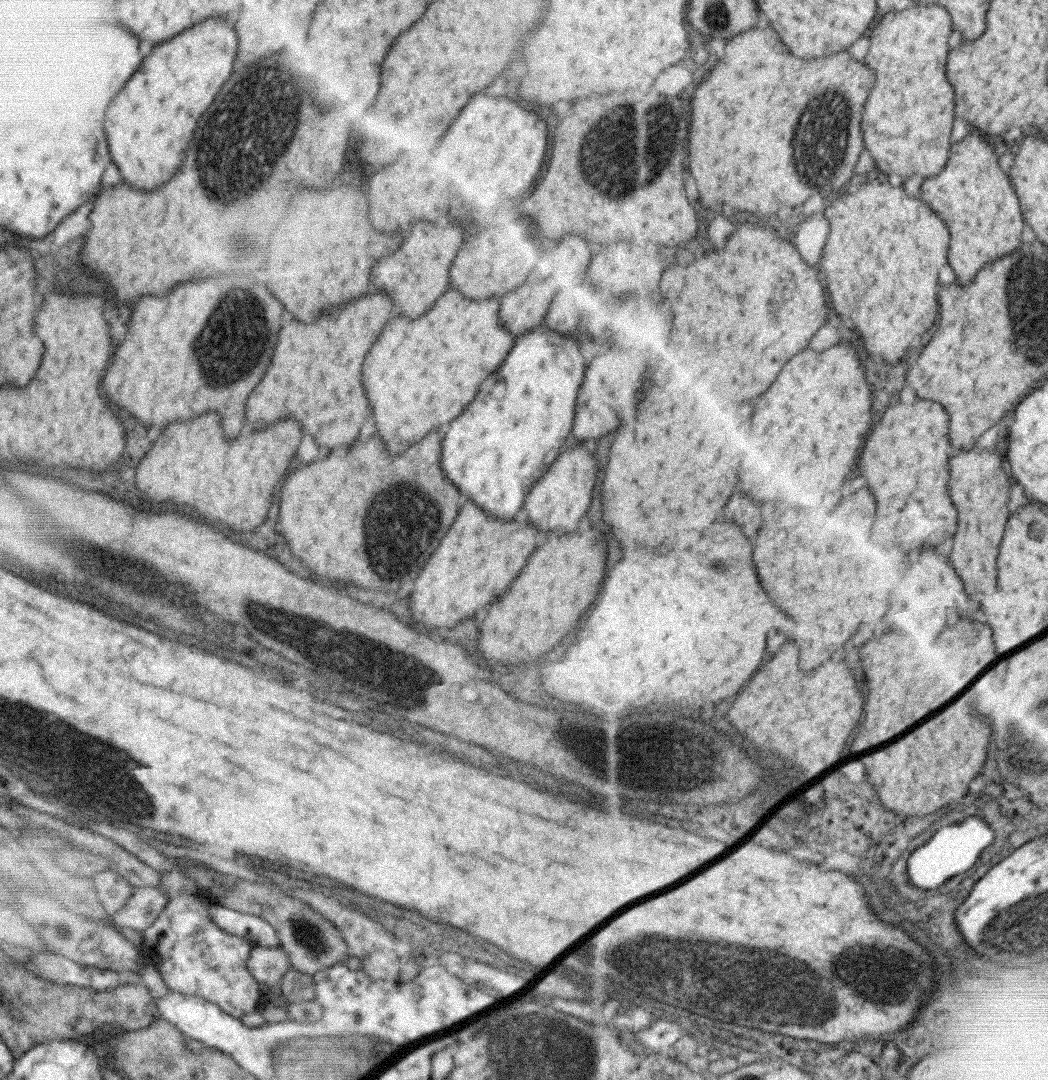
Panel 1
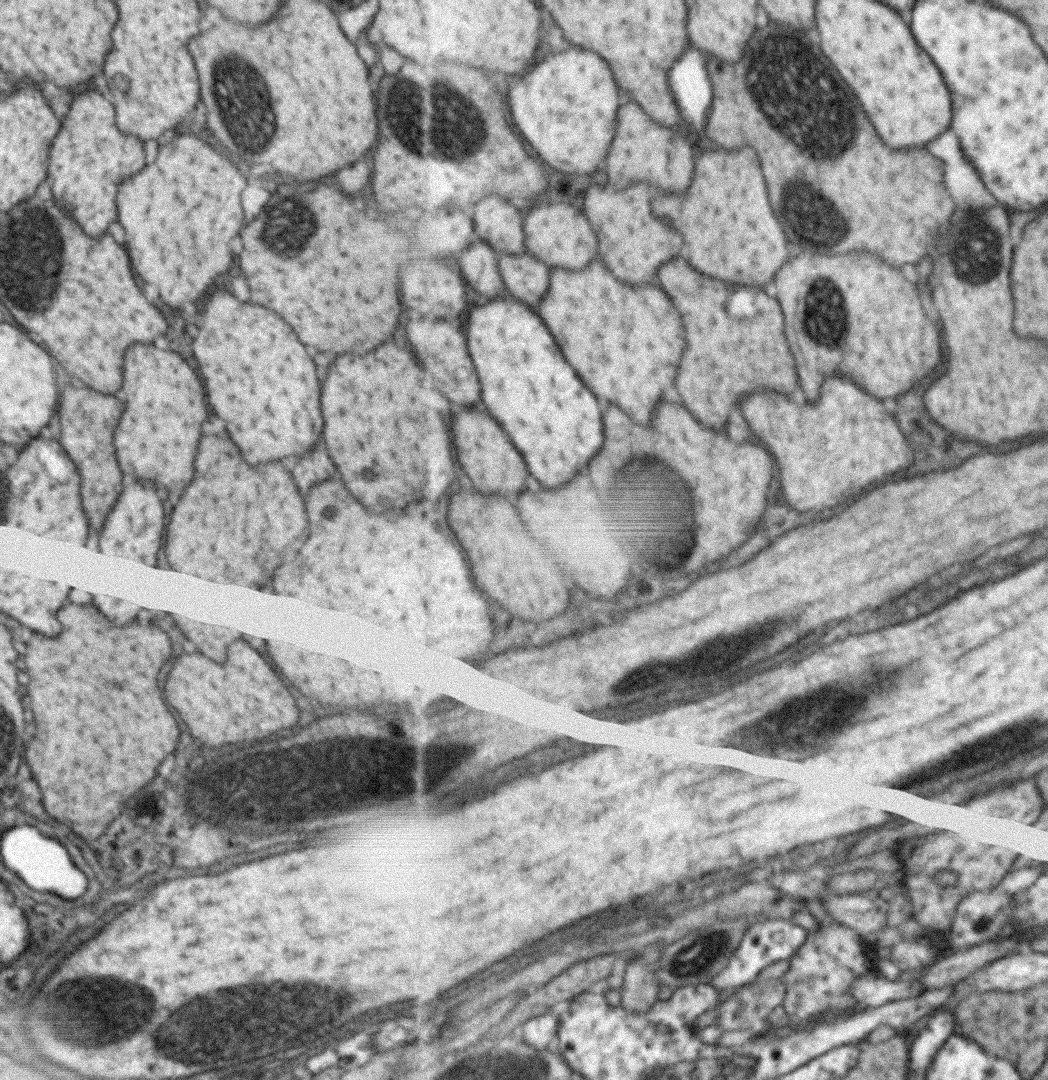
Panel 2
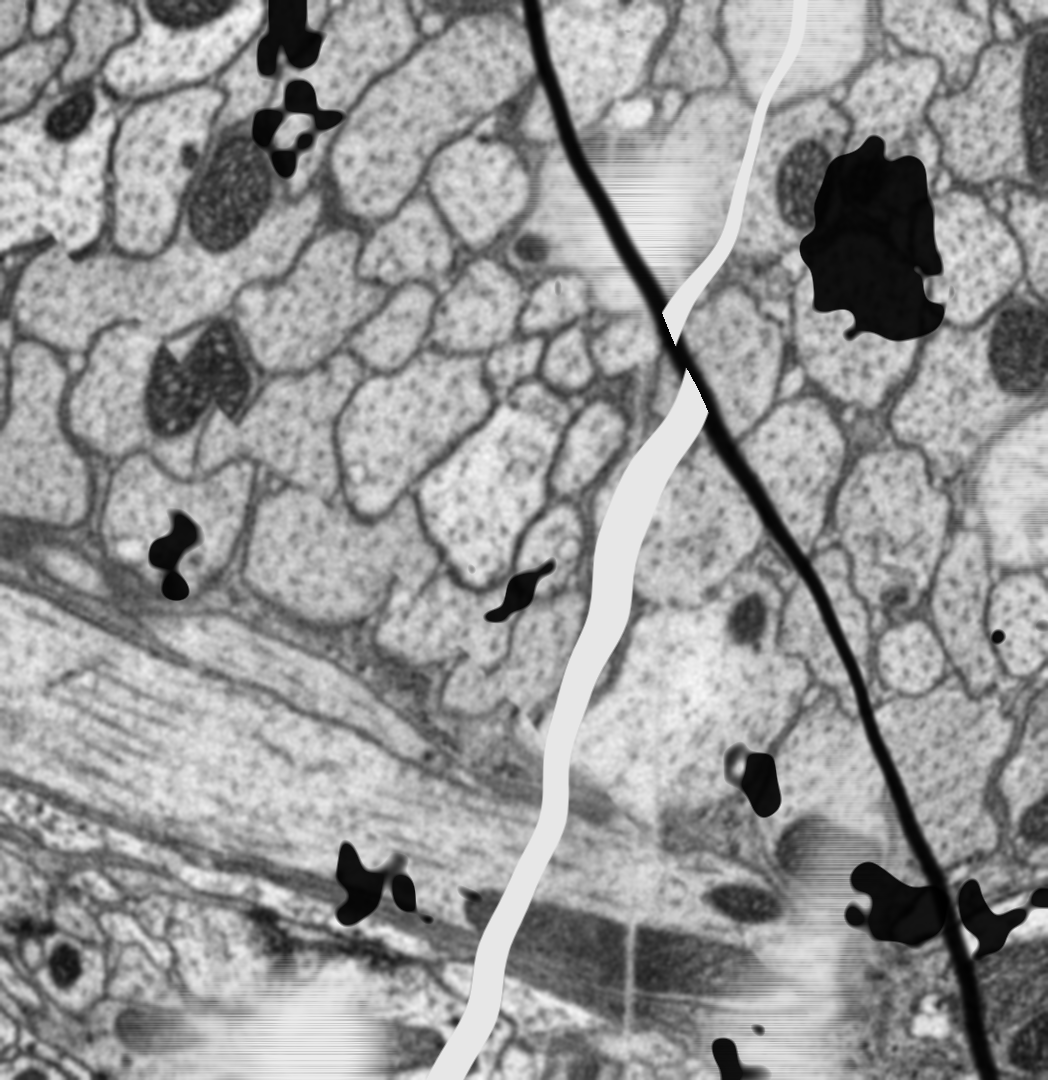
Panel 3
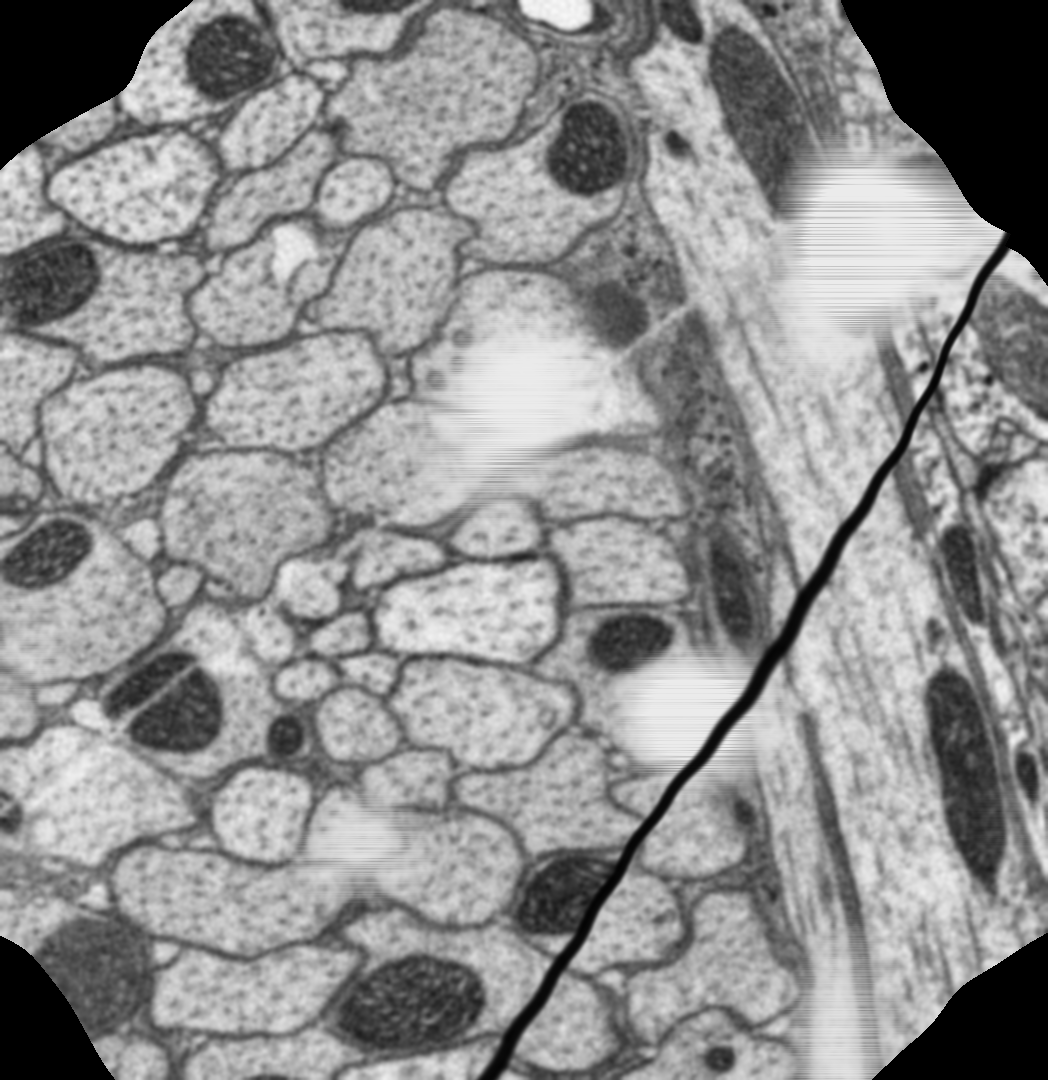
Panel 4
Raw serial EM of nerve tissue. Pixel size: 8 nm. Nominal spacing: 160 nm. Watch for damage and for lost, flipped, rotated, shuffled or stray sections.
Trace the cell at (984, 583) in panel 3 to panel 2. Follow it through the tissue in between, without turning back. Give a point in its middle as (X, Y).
(87, 420)

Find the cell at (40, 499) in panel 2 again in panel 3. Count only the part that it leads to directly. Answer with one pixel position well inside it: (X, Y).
(1021, 614)

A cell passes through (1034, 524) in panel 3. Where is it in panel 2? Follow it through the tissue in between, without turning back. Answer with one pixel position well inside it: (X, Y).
(1, 383)

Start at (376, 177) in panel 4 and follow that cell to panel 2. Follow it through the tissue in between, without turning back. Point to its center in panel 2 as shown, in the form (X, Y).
(129, 543)

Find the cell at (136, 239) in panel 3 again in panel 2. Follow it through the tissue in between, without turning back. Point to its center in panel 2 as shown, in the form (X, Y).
(905, 95)

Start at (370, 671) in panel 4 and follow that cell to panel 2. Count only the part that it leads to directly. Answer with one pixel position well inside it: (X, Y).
(527, 277)

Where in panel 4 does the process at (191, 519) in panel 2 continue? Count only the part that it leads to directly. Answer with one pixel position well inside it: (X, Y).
(394, 282)

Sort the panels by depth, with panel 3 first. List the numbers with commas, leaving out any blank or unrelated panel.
3, 4, 1, 2

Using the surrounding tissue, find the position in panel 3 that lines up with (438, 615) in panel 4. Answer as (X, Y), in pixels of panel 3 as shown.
(522, 423)

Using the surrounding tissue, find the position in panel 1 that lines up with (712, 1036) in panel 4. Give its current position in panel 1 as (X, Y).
(10, 390)

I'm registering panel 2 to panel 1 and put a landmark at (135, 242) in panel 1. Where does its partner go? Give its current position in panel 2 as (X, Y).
(921, 233)

